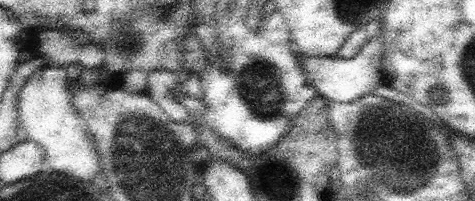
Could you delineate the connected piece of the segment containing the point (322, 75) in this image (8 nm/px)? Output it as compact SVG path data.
M377 34L369 39L361 52L353 58L341 56L328 57L300 57L301 64L308 74L309 80L319 91L319 96L329 101L353 102L366 94L372 93L381 83L384 83L382 74L382 41L383 35Z

